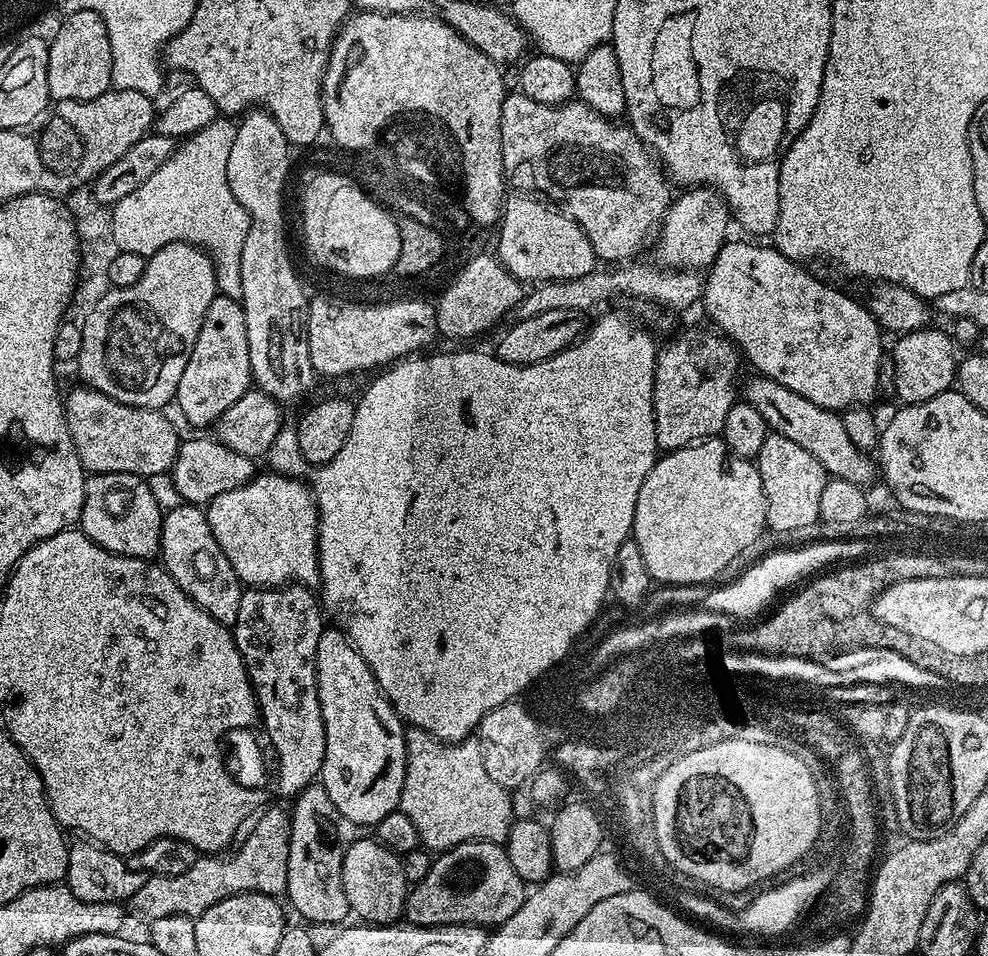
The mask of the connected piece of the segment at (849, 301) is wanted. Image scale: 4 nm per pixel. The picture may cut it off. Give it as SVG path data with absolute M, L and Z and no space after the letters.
M729 239L722 246L722 250L718 250L718 258L714 258L714 262L706 270L706 275L703 277L704 290L702 293L702 305L704 304L704 312L717 324L715 327L739 351L742 353L743 359L748 360L753 364L755 371L759 375L770 378L774 382L778 382L778 386L786 386L786 390L794 390L794 394L802 394L802 398L810 398L810 402L814 402L814 406L822 406L829 408L831 412L841 413L845 408L854 408L857 406L868 406L877 398L880 391L878 382L878 368L882 349L880 349L880 336L882 337L882 329L876 323L874 317L869 314L867 307L863 303L860 304L852 296L847 296L844 292L839 292L836 288L831 288L828 284L823 284L816 277L811 276L807 272L807 267L801 266L797 261L786 258L774 246L766 245L764 242L753 242L748 240Z

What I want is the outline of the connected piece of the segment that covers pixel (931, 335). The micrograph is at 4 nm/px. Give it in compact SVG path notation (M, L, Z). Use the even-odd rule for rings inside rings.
M935 326L920 328L917 332L906 332L890 349L894 362L895 399L904 404L926 402L938 394L949 391L956 379L958 348L947 331L939 332Z

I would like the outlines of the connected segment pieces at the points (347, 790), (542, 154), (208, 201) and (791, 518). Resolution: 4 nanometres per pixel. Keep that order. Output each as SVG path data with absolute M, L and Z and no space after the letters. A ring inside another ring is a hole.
M335 626L325 627L318 638L316 681L318 702L322 706L322 722L326 730L326 754L319 779L341 817L345 816L352 824L375 826L382 822L382 818L386 818L386 814L397 811L400 806L402 782L406 778L406 725L380 691L378 682L370 666L366 666L362 654L358 654L346 634Z
M518 90L512 93L504 97L500 127L505 181L521 193L547 198L560 211L574 218L574 222L582 226L586 238L590 238L590 246L594 246L594 254L601 261L631 261L635 257L632 255L647 242L648 235L650 240L659 229L674 199L673 185L653 153L627 123L599 116L590 110L590 106L579 102L543 104L526 98Z
M224 118L219 123L206 126L192 136L181 139L166 162L146 182L126 194L122 202L111 205L114 242L119 251L142 254L147 258L174 240L192 244L204 249L212 259L219 295L238 298L242 294L242 266L238 257L242 254L242 242L246 242L250 221L247 210L240 205L238 198L234 198L226 182L226 158L230 158L230 146L235 137L236 124L231 119Z
M769 431L754 463L762 478L766 494L767 527L771 531L773 528L776 532L800 532L819 521L822 486L826 486L830 477L825 472L822 462L814 458L814 454L802 450L802 446L790 442L790 438L782 438L782 434Z

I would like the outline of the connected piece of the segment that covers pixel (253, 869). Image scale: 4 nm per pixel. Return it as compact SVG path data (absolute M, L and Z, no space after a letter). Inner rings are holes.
M280 808L262 812L255 817L257 820L252 833L235 845L236 852L200 854L197 855L194 864L182 874L148 876L138 889L138 894L132 896L130 907L144 919L144 922L151 922L156 918L170 915L195 918L210 910L210 906L243 892L261 892L267 896L283 897L288 891L286 862L290 843L290 816L285 809L283 812Z

